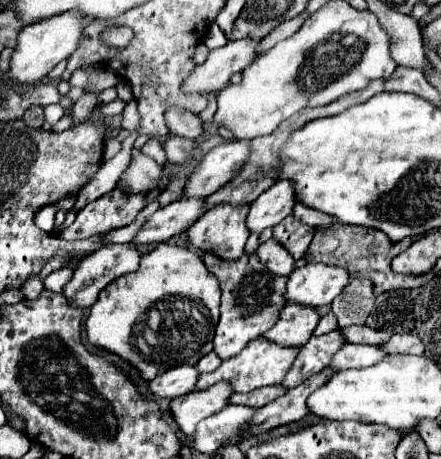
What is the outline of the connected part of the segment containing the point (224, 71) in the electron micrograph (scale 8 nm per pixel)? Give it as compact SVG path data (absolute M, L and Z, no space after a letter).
M243 38L211 50L207 60L201 66L195 66L187 80L183 80L183 92L219 92L229 84L235 72L243 72L255 60L255 48L255 40Z

